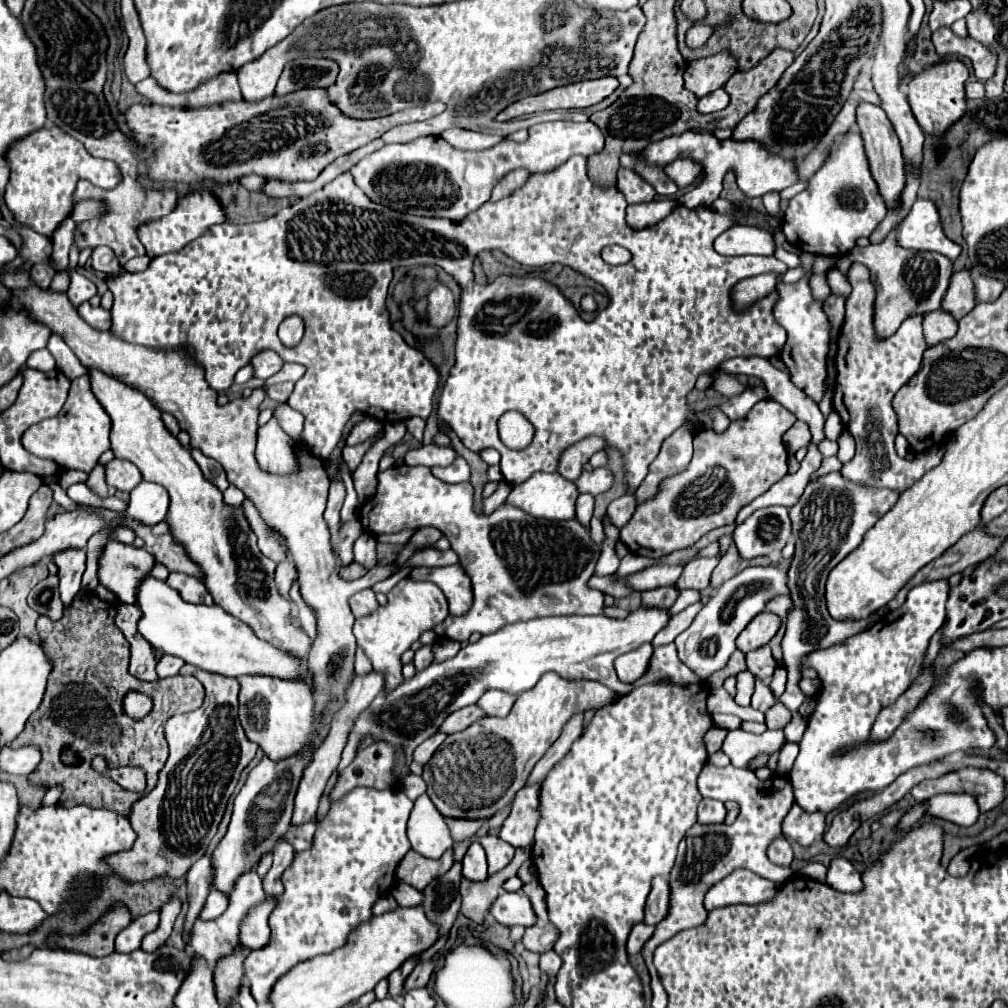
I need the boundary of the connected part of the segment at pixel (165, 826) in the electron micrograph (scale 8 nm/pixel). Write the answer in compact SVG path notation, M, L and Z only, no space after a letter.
M183 665L181 675L197 677L205 687L207 697L197 711L167 721L165 737L169 743L169 759L159 771L155 789L131 807L129 821L137 833L137 841L129 851L115 853L107 859L117 875L131 883L159 875L183 877L191 865L205 855L241 771L251 763L259 749L255 743L247 741L237 719L237 679L207 673L193 665Z

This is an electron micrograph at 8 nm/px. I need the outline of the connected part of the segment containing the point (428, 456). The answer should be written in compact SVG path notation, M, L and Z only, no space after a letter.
M423 445L405 455L407 465L425 465L425 467L431 467L431 463L449 467L455 459L457 453L451 447L439 447L439 445Z

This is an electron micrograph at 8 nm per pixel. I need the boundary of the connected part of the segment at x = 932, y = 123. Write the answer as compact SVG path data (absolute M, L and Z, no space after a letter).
M943 61L937 63L921 73L917 73L909 81L907 99L913 109L913 115L923 129L923 133L941 137L953 123L959 121L959 117L967 111L967 97L965 97L965 81L969 77L967 67L961 61Z

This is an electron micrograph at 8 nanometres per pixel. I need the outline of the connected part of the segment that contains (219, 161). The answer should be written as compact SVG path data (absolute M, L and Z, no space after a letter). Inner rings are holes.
M307 87L289 95L271 95L261 101L225 101L221 105L201 109L173 109L151 103L137 103L127 109L125 117L139 145L153 145L153 163L149 165L151 179L171 179L195 183L201 179L235 181L241 175L261 175L279 181L313 181L337 157L347 155L369 141L381 137L395 125L425 121L445 111L445 103L427 103L423 107L397 111L389 117L353 119L341 113L331 103L327 89ZM295 113L319 113L331 125L319 133L295 137Z

